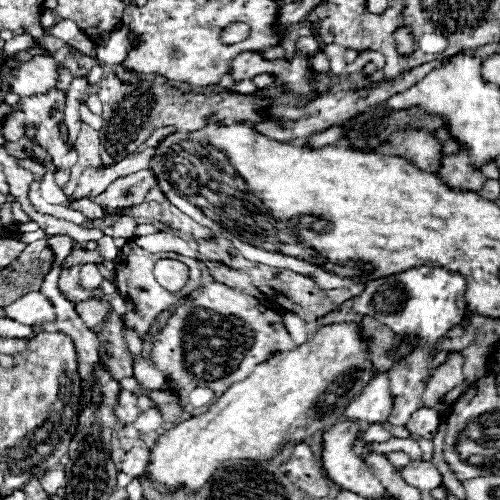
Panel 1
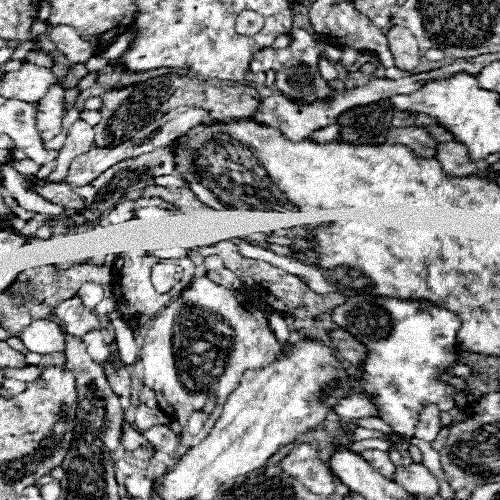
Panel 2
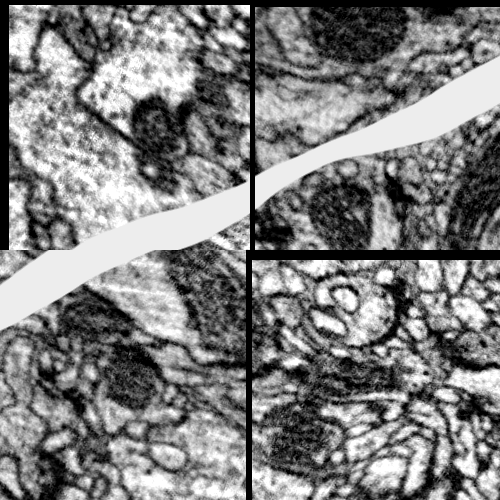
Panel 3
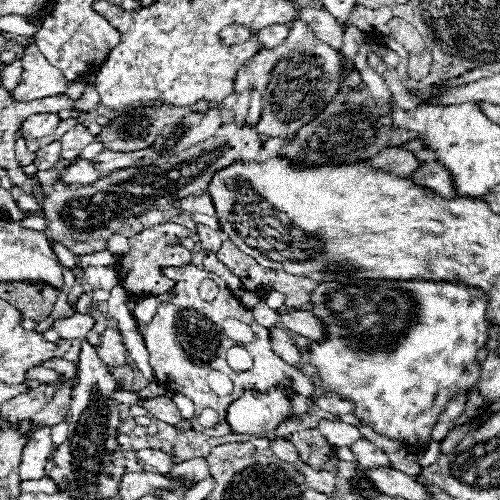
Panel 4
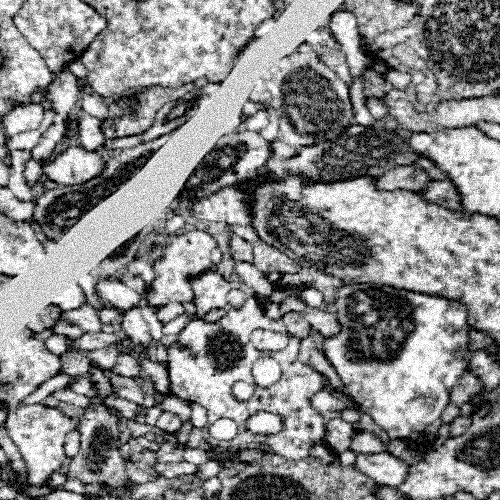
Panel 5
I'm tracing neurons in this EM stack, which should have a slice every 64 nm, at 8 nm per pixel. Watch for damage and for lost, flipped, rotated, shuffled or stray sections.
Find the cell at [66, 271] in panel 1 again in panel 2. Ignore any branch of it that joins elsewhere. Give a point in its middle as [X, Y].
[71, 314]

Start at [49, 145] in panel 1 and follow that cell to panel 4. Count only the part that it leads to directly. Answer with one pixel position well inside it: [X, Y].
[23, 155]

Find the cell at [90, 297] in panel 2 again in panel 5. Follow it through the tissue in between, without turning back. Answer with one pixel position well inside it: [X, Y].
[116, 294]

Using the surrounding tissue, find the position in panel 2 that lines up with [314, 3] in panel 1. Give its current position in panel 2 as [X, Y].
[311, 0]

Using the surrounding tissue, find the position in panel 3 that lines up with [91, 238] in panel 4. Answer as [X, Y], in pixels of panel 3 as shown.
[400, 359]

